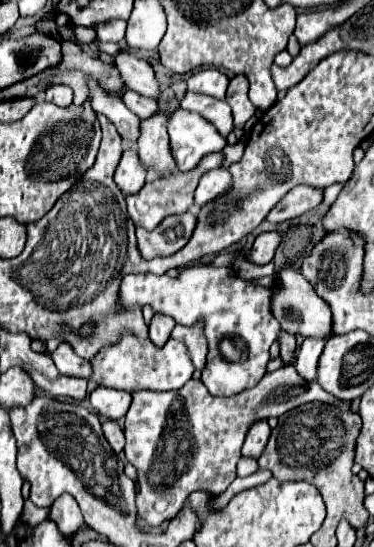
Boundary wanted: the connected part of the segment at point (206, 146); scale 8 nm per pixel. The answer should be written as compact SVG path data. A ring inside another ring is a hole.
M181 107L169 115L167 133L171 155L179 171L193 169L203 155L221 151L227 145L227 141L217 133L217 129L209 121Z

